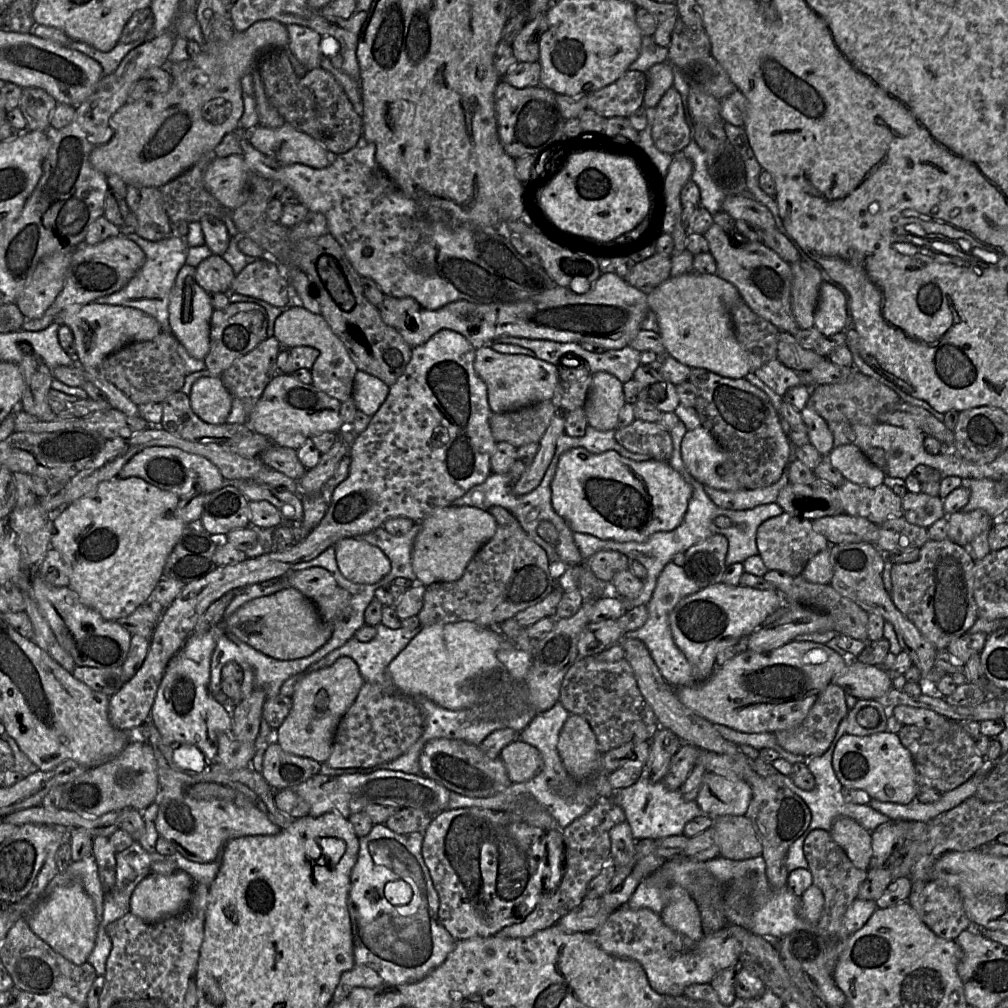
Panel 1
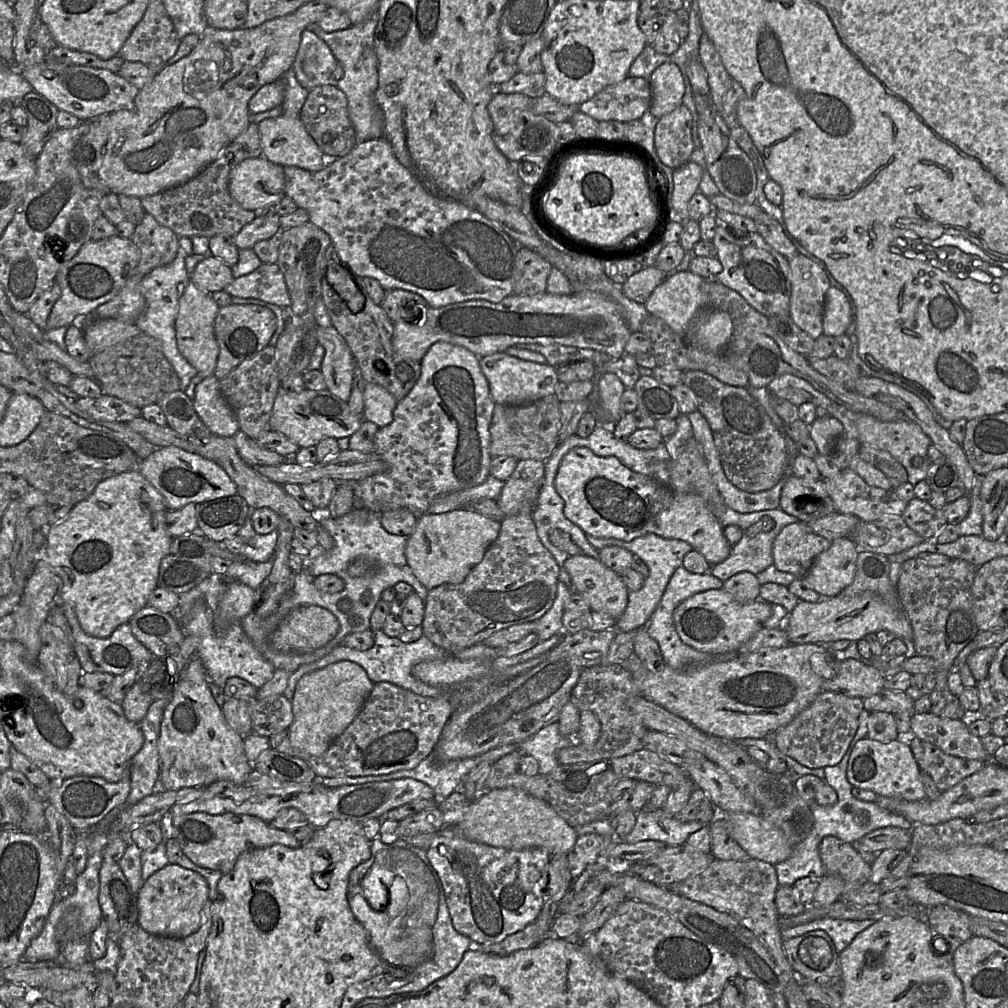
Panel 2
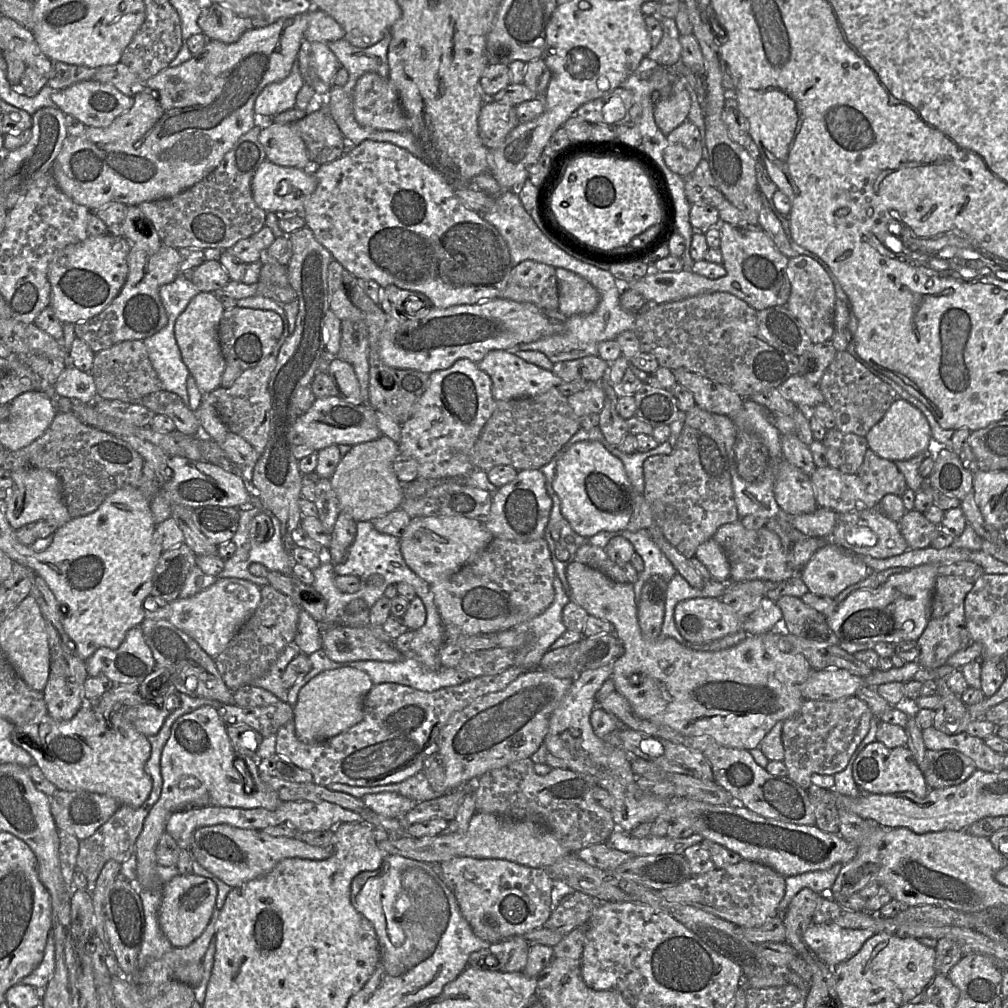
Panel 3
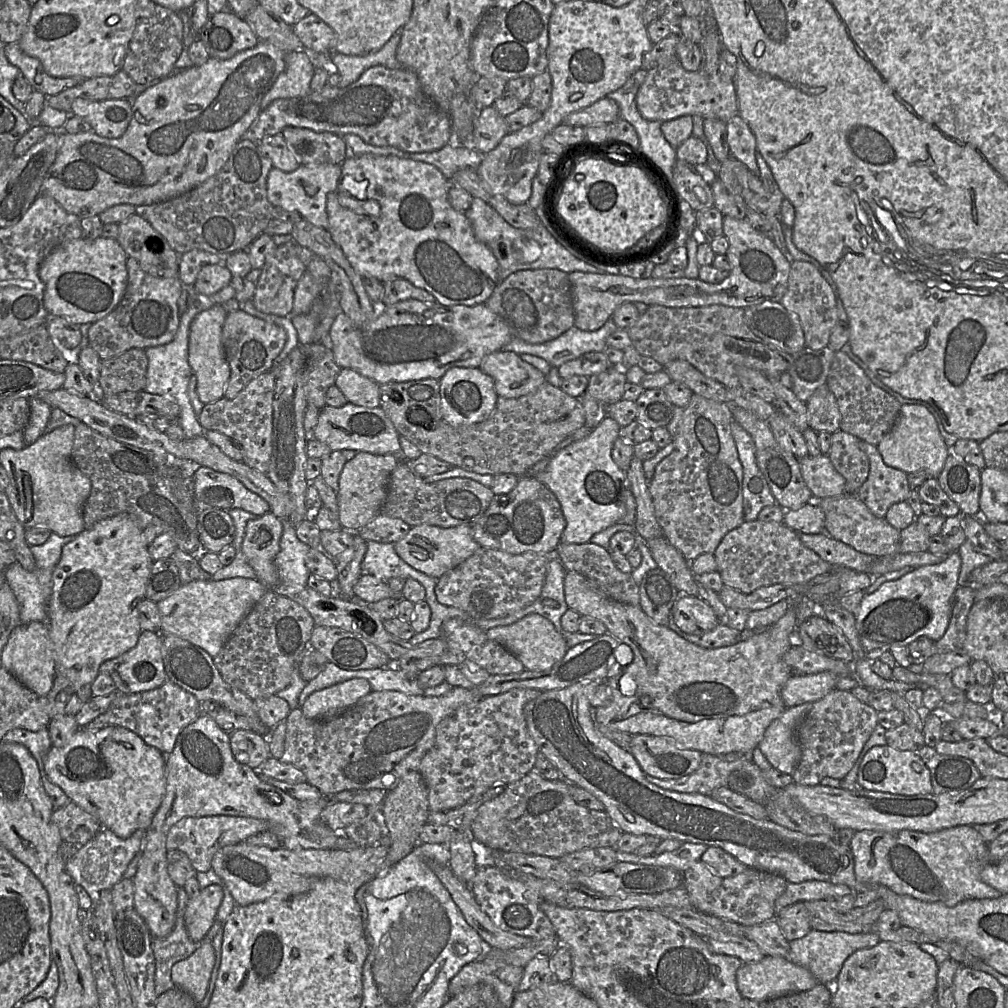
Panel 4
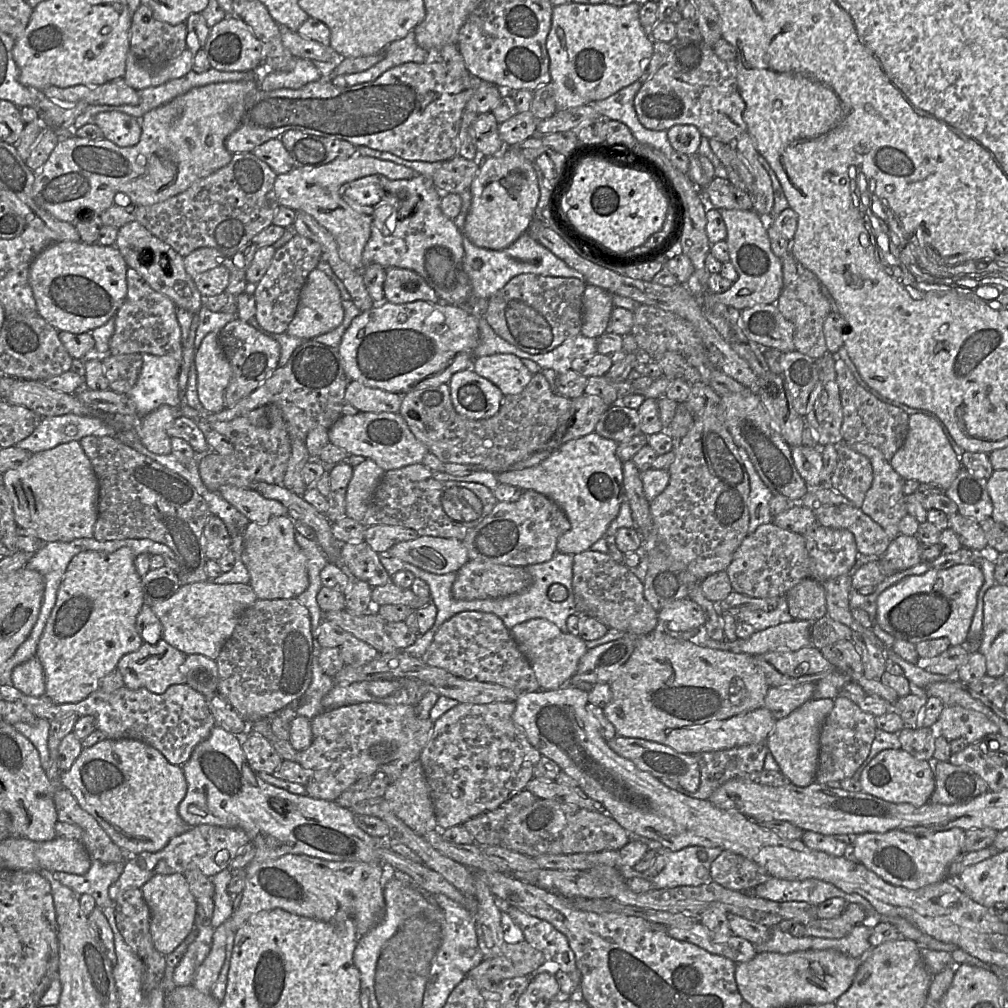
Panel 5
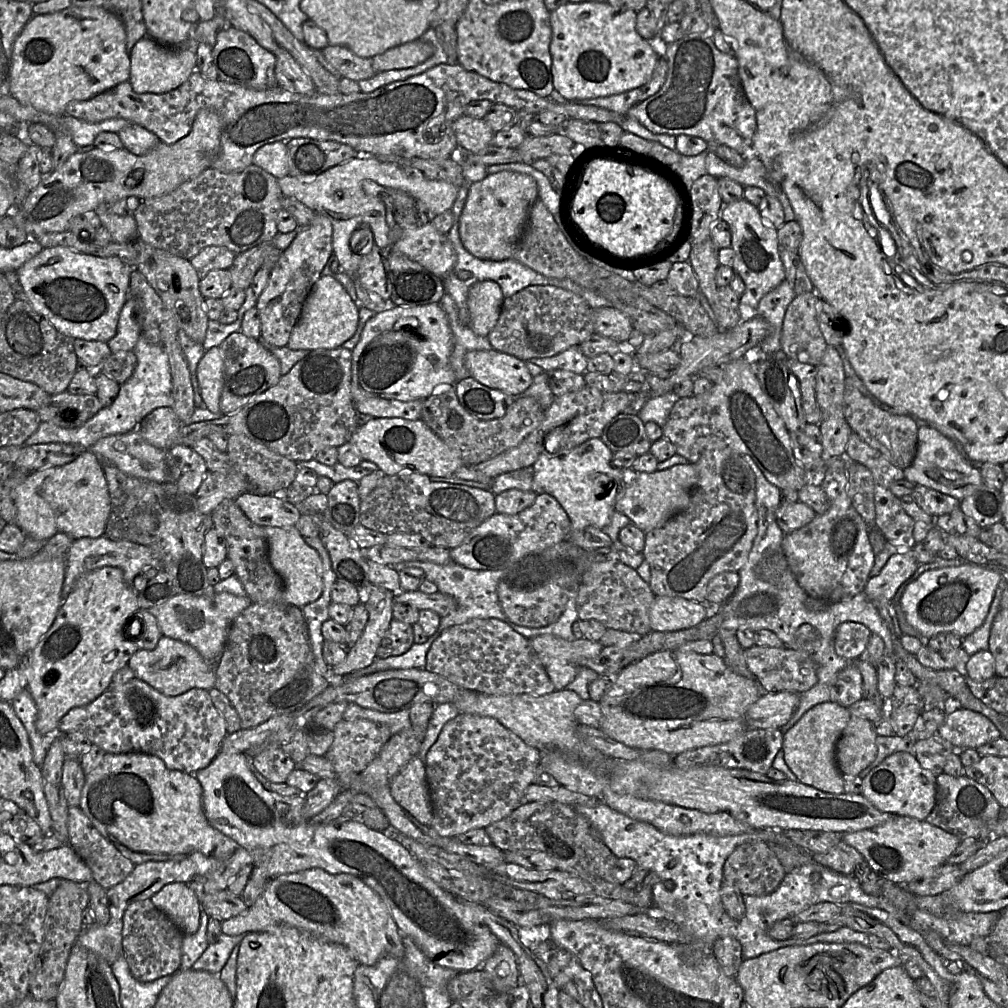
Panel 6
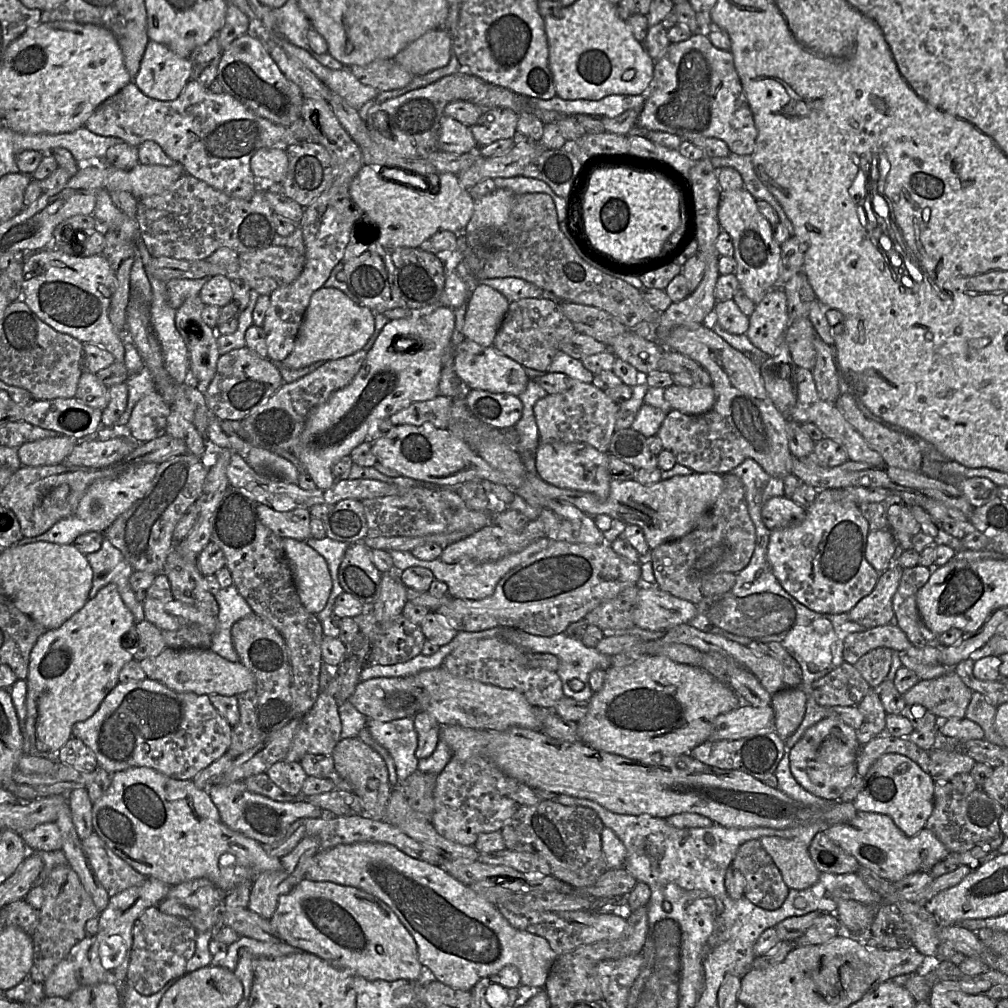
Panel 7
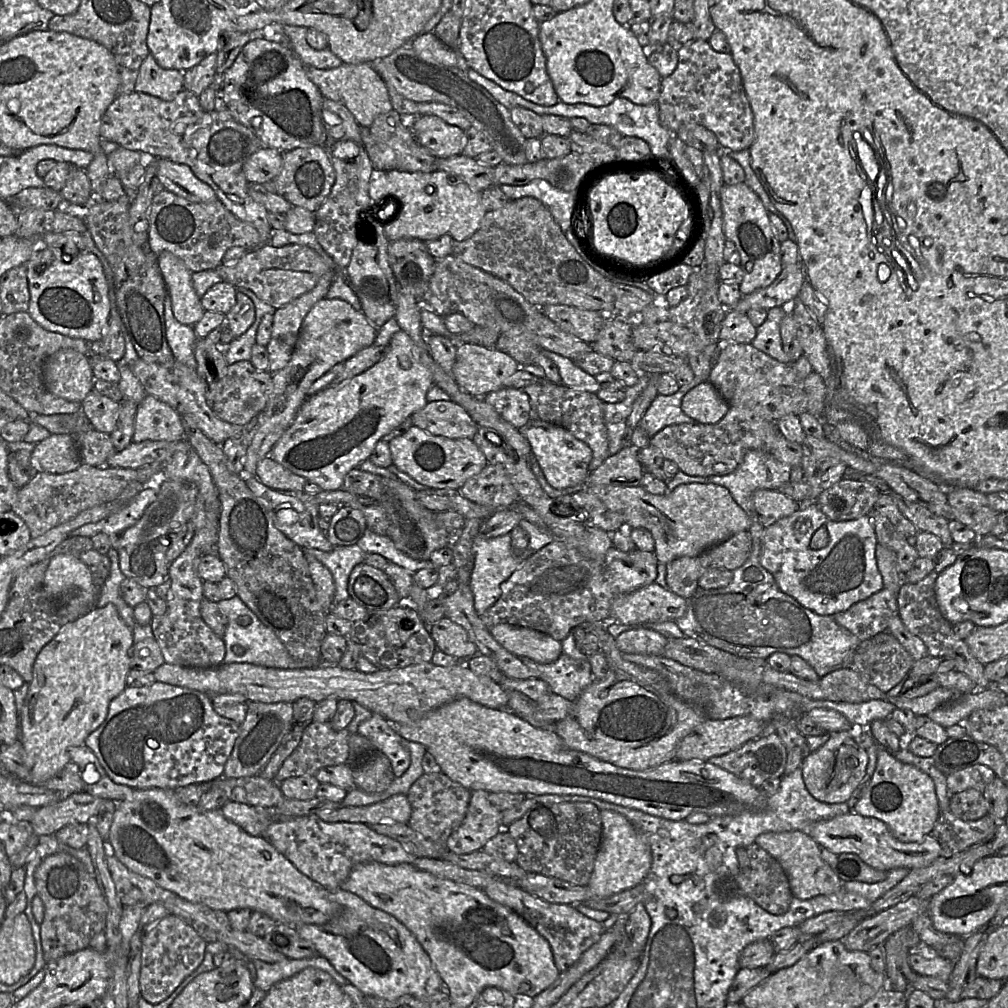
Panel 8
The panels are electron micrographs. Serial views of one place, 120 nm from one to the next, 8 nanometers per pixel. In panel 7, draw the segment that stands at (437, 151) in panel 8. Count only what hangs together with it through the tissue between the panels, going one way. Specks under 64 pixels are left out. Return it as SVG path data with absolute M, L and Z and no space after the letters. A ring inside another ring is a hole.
M443 116L440 121L438 150L464 154L477 150L477 142L470 127L452 117Z

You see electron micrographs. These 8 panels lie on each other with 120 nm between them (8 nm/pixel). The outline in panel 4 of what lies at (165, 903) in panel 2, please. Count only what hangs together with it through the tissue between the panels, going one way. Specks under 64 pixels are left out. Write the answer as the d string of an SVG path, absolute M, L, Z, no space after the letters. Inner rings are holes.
M218 884L202 888L199 894L189 899L185 909L185 927L189 937L200 943L213 925L224 891Z

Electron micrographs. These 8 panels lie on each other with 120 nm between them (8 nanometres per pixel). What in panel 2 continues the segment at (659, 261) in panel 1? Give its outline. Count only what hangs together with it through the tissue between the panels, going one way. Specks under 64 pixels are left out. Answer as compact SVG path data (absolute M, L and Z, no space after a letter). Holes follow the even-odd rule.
M655 266L643 268L622 284L622 292L628 299L644 304L668 274Z

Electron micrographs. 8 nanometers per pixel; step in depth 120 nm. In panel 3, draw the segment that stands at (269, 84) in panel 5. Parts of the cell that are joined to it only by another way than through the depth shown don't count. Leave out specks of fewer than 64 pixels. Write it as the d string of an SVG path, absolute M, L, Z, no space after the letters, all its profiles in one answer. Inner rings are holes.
M296 58L285 79L266 86L258 95L254 104L256 117L271 117L294 108L296 96L303 85Z

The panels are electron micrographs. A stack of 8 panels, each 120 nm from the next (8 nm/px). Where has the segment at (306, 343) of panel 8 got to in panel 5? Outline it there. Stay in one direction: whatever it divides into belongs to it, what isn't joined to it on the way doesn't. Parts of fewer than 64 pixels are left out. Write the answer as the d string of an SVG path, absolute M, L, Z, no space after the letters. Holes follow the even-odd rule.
M313 269L301 290L297 311L287 333L303 340L314 340L316 336L336 329L343 319L344 309L339 289L324 272Z

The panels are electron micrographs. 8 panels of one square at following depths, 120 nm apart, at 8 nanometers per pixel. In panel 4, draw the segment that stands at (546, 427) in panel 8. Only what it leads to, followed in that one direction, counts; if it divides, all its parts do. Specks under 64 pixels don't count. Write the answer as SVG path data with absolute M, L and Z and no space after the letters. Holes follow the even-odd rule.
M607 416L590 434L574 441L551 459L546 468L535 475L558 500L566 526L561 542L570 544L588 543L591 538L617 524L625 514L622 488L626 473L612 458L612 449L620 436L621 427Z

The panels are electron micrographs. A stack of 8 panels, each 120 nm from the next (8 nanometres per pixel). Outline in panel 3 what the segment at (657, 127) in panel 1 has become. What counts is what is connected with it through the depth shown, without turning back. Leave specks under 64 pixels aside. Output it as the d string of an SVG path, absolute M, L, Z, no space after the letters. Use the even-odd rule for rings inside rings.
M687 118L681 125L666 136L667 146L663 151L666 166L682 177L693 173L702 159L702 144L698 128Z

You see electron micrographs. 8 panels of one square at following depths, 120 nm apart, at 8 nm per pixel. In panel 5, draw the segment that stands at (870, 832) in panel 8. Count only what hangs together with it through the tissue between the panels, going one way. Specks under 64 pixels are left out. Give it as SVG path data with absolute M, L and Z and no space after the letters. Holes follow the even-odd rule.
M951 828L934 833L890 830L885 833L862 833L851 836L852 856L867 869L896 886L916 890L947 878L949 865L962 851L965 831Z

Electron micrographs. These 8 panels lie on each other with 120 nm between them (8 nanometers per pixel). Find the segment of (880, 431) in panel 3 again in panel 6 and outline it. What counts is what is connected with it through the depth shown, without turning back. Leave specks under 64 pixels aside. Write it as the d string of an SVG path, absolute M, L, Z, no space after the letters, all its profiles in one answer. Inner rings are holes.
M921 424L918 428L917 452L911 465L903 470L903 476L917 486L931 488L959 501L983 484L977 465L966 458L957 443L926 424Z

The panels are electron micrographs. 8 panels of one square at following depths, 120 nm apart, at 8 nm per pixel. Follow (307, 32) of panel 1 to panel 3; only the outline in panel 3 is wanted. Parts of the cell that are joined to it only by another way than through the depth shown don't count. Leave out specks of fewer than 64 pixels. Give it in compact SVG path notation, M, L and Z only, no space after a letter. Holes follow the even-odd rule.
M304 39L297 56L304 83L311 86L318 97L326 97L333 86L333 78L340 67L334 53L324 42Z

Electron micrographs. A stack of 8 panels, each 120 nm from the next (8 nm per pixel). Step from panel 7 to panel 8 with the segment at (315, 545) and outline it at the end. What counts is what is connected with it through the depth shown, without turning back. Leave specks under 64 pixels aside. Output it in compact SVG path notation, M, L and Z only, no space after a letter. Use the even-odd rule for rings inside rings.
M357 544L335 546L328 552L316 548L301 549L305 554L313 555L331 572L335 584L331 608L350 597L348 593L349 575L357 564L364 561L366 555Z

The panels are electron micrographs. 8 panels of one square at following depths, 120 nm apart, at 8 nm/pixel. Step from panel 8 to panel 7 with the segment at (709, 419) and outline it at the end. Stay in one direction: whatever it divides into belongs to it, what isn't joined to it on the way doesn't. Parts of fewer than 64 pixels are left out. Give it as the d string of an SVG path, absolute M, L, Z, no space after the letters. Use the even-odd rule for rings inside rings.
M673 384L664 389L664 398L672 409L689 415L707 413L713 408L716 401L711 385L683 387Z

